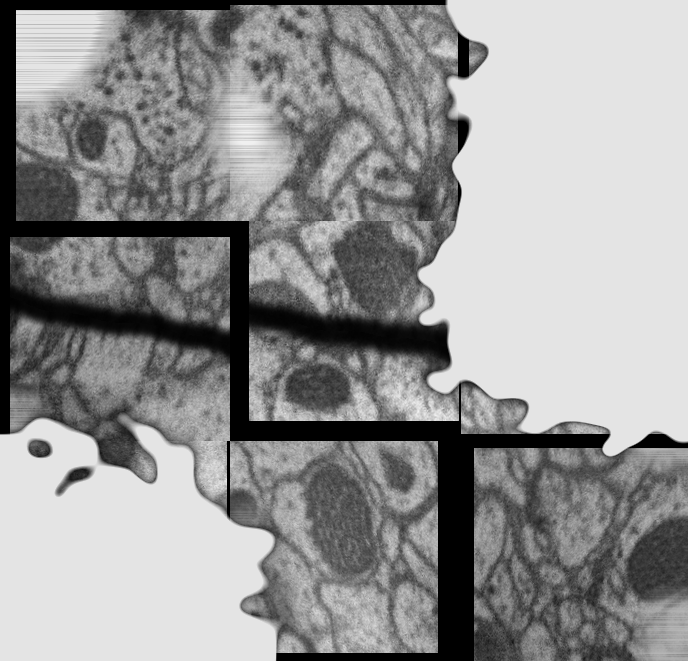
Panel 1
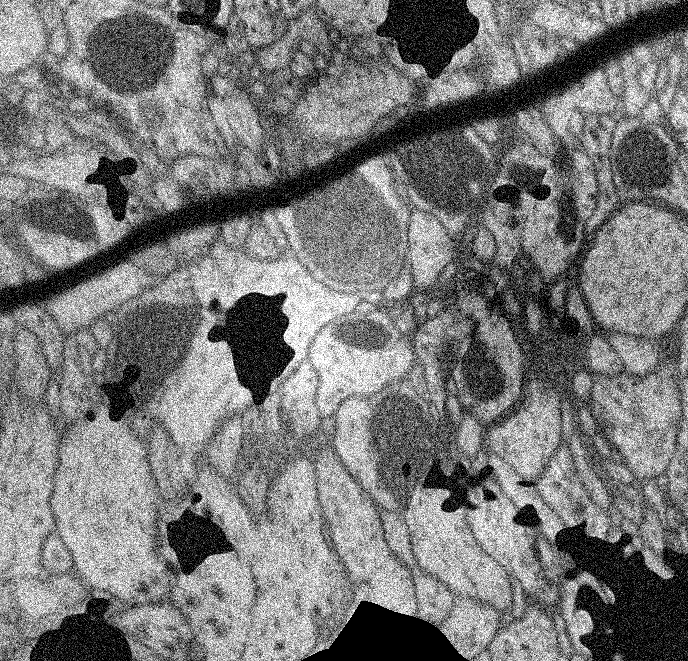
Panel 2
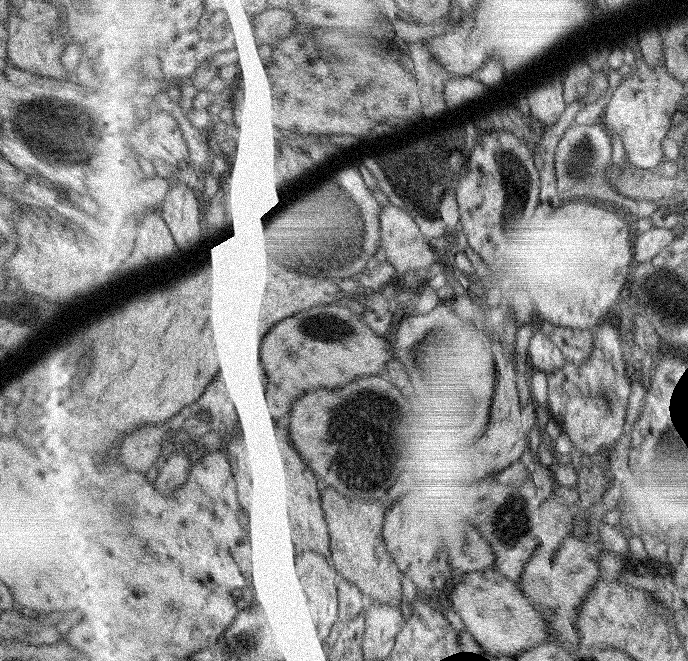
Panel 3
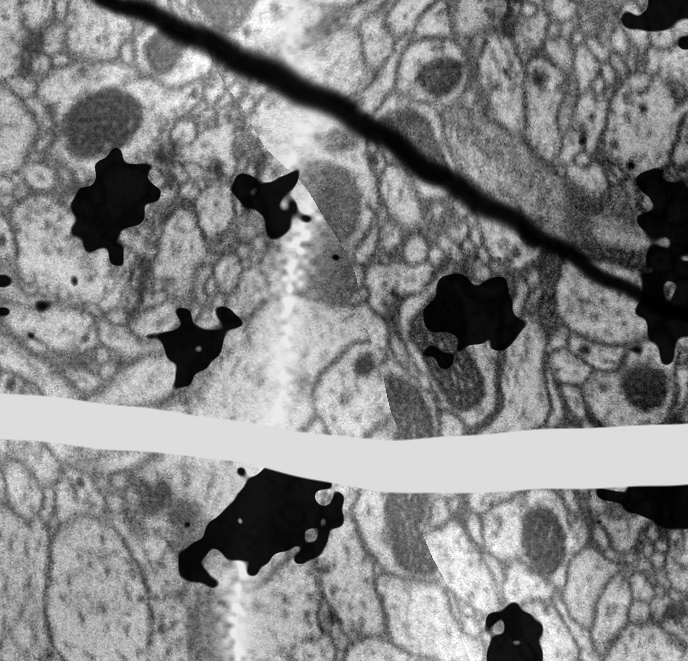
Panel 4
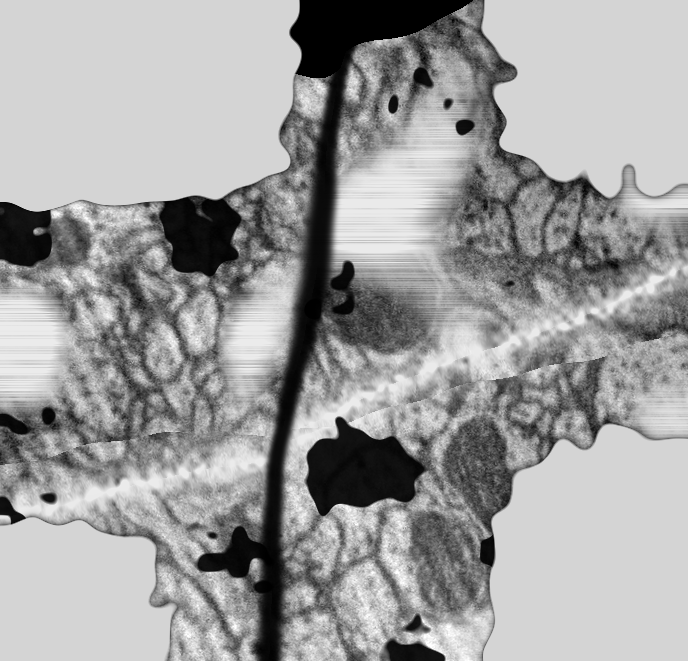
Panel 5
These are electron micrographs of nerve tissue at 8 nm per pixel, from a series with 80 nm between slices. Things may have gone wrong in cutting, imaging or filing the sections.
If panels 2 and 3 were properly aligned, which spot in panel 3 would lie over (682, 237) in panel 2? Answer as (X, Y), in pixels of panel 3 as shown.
(610, 232)

